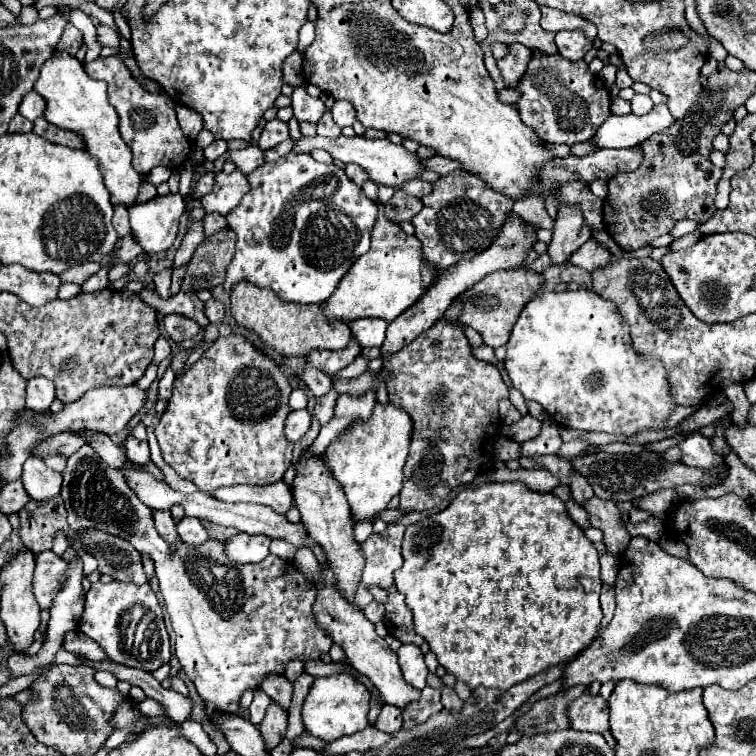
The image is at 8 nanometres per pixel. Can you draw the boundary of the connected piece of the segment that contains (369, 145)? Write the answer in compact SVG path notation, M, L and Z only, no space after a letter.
M302 137L300 141L296 141L294 151L296 153L310 153L312 149L326 149L334 159L340 159L342 163L356 163L360 165L368 177L378 183L378 185L386 185L386 187L394 187L400 189L406 181L414 179L418 173L424 171L424 161L416 155L406 151L402 145L394 145L388 139L366 139L366 137L340 137L340 139L324 139L324 137Z

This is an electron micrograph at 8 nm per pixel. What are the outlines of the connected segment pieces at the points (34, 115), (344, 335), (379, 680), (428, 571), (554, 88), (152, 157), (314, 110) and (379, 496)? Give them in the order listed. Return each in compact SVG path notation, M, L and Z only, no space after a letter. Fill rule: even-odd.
M30 91L30 93L24 97L24 101L20 103L18 113L24 115L26 119L34 121L34 119L38 119L38 117L44 115L44 109L46 109L46 105L44 105L44 97L38 95L36 91Z
M240 281L232 287L230 301L236 323L248 331L254 331L266 345L282 355L308 355L312 349L338 351L348 345L350 327L344 321L328 319L324 315L324 305L284 303L272 289L260 289L248 281Z
M328 585L324 589L318 591L316 601L314 601L314 615L320 623L320 627L324 627L332 641L338 643L348 657L348 663L362 675L366 675L372 685L378 689L380 697L384 699L384 703L406 709L412 701L420 699L420 691L414 689L412 685L408 685L402 677L402 671L398 667L398 657L396 653L388 647L388 643L384 639L380 639L374 631L374 623L370 623L366 619L366 615L352 603L348 603L340 591L334 589L334 585Z
M520 481L484 483L480 487L460 491L456 495L456 499L444 511L424 517L422 521L406 527L402 555L404 555L404 565L400 569L396 569L394 579L396 579L396 589L402 595L406 595L406 603L414 613L414 631L428 641L438 663L448 673L452 673L458 681L464 681L470 689L484 685L484 687L496 687L496 689L506 691L512 685L522 683L540 671L546 671L552 665L560 665L560 663L574 659L580 651L584 651L592 643L592 639L598 631L598 625L602 621L602 609L600 609L600 601L598 601L602 581L598 577L600 563L598 563L596 547L586 539L584 531L570 519L564 501L560 501L552 493L532 491L530 487L526 487Z
M562 55L530 59L528 71L516 91L520 91L516 105L524 125L534 129L534 133L548 143L574 145L590 141L598 127L612 115L610 95L604 89L604 81L590 73L584 59L568 61Z
M98 57L92 63L84 63L84 71L92 79L102 79L108 83L110 105L118 111L120 117L120 133L134 153L134 169L140 175L146 175L156 165L164 165L174 171L180 169L192 151L192 143L184 137L176 121L176 103L166 95L150 95L148 91L144 91L144 87L136 83L130 69L120 57Z
M298 87L292 93L292 109L294 109L294 117L298 119L298 123L302 123L302 121L318 123L322 113L326 111L326 105L322 99L310 97L304 87Z
M376 403L372 417L364 423L354 423L342 439L332 443L324 453L324 463L334 479L344 489L354 521L368 521L386 509L390 499L402 489L402 469L412 437L412 419L392 403Z

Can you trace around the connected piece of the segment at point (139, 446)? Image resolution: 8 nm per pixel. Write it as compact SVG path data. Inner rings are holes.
M128 437L126 443L124 443L124 449L126 449L126 455L128 459L134 463L134 465L144 465L150 461L150 449L148 449L148 443L146 441L138 441L136 437Z

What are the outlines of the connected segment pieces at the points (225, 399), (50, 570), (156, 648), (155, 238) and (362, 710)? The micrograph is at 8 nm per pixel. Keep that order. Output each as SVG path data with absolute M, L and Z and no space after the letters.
M228 335L228 337L218 337L210 347L208 351L190 367L186 367L182 371L180 377L176 377L174 381L174 389L172 389L172 397L168 401L168 407L164 411L164 415L160 417L160 423L156 425L154 433L156 433L156 439L160 443L160 449L162 449L162 457L164 461L182 477L182 479L188 479L192 481L200 491L206 491L206 493L212 493L216 487L224 487L224 485L238 485L238 483L248 483L248 485L270 485L270 483L276 483L282 479L284 471L292 465L292 449L294 449L294 443L288 441L284 437L284 421L290 413L290 405L288 405L288 397L290 397L290 381L288 377L284 375L284 371L270 359L266 357L262 351L258 351L244 335Z
M52 551L36 555L34 571L34 597L40 603L40 609L50 609L52 599L64 587L68 563Z
M94 583L86 593L86 605L80 621L80 631L94 639L108 653L108 657L120 665L154 671L170 661L170 643L162 609L148 583Z
M180 193L156 195L146 203L134 203L130 211L132 235L146 253L166 251L178 233L178 221L184 213L184 197Z
M336 673L330 677L316 677L302 707L304 727L310 735L324 739L328 743L344 735L352 735L356 731L362 731L368 725L368 717L366 717L368 703L370 703L368 689L360 681L356 681L352 675Z

